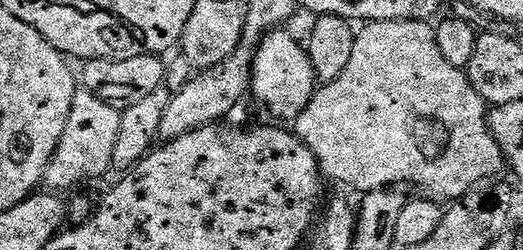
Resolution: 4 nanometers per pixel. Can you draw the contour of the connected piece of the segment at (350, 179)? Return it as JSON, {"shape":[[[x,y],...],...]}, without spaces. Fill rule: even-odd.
{"shape":[[[368,21],[355,34],[355,42],[353,43],[353,55],[349,55],[349,63],[345,67],[345,71],[341,71],[341,75],[337,75],[332,81],[326,82],[316,92],[315,97],[307,110],[293,122],[293,132],[295,136],[302,139],[308,147],[313,151],[313,155],[319,161],[319,168],[328,178],[336,177],[343,185],[352,185],[355,189],[360,189],[363,193],[375,195],[379,188],[387,188],[397,183],[405,183],[408,181],[414,184],[418,194],[426,201],[437,202],[442,205],[449,205],[458,202],[465,194],[471,192],[475,188],[480,188],[486,183],[496,180],[497,175],[501,174],[503,169],[506,170],[506,157],[500,149],[495,136],[487,126],[487,114],[489,106],[484,99],[475,91],[466,72],[457,67],[453,67],[453,63],[449,63],[449,59],[445,59],[445,55],[441,53],[441,47],[437,45],[435,38],[435,29],[425,21]],[[447,112],[449,116],[455,120],[455,154],[447,157],[444,161],[439,161],[449,153],[449,147],[445,143],[433,144],[428,153],[423,150],[423,141],[419,138],[419,124],[422,123],[423,117],[435,117],[438,113]]]}

